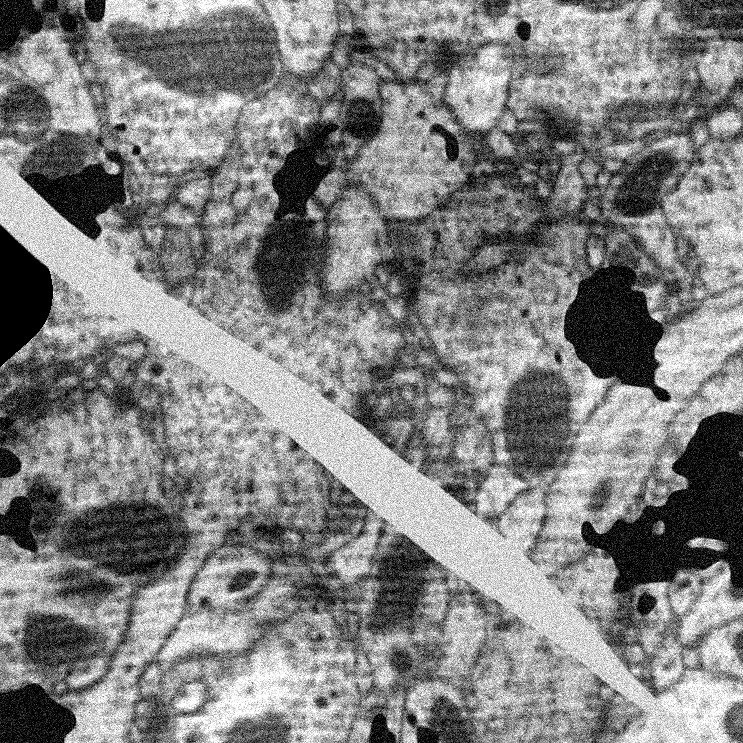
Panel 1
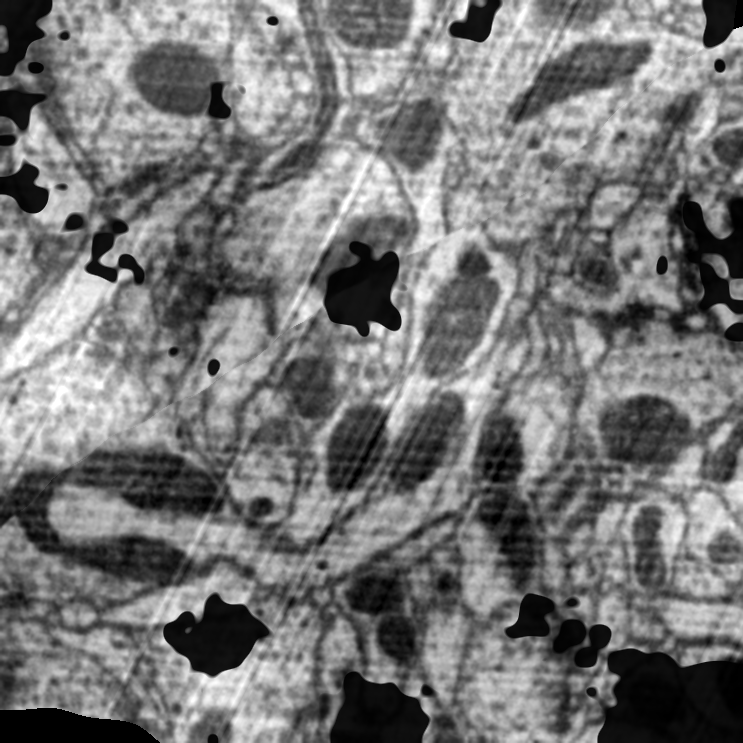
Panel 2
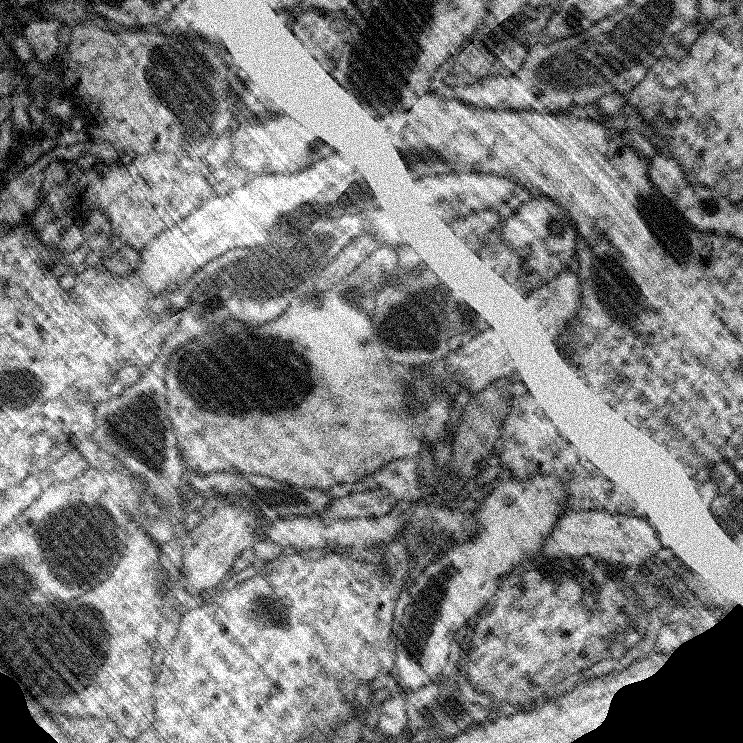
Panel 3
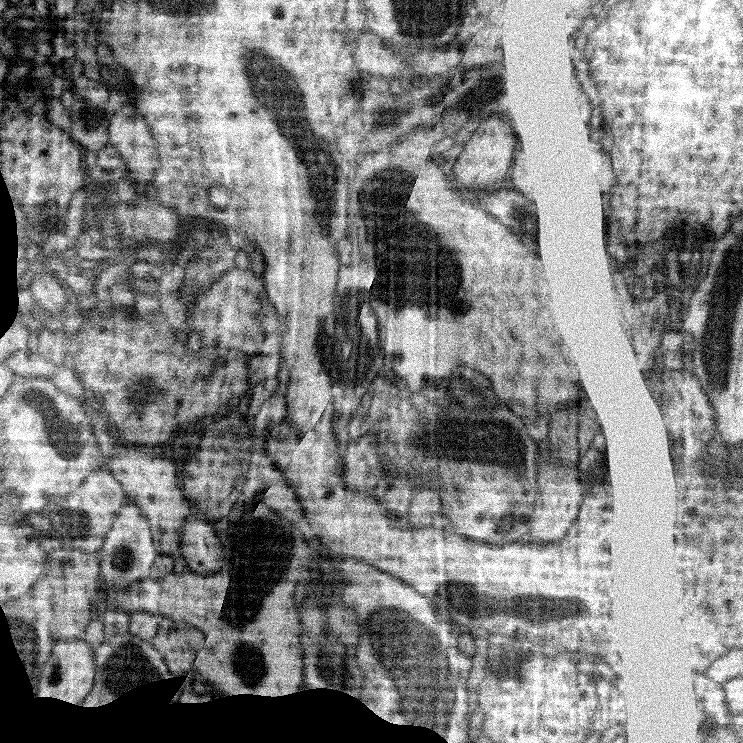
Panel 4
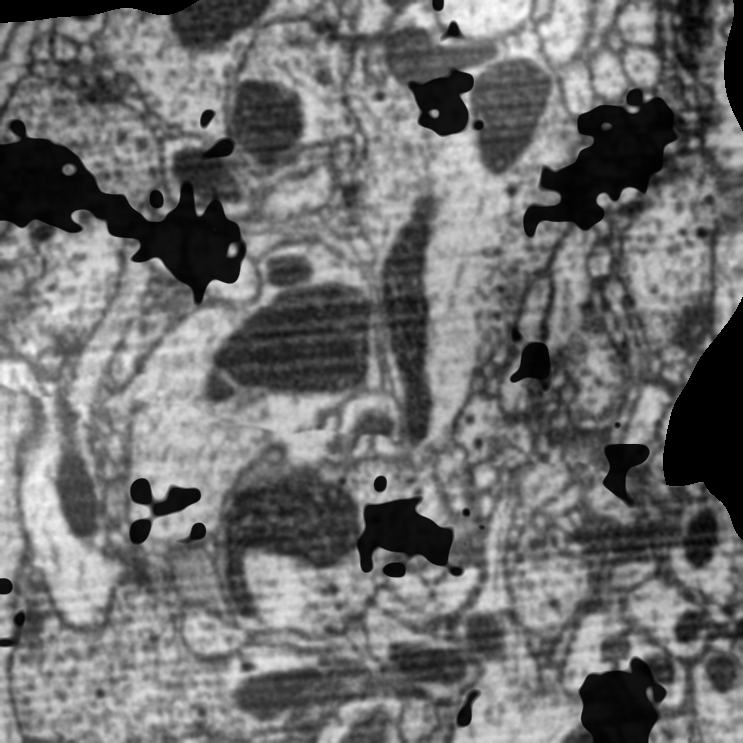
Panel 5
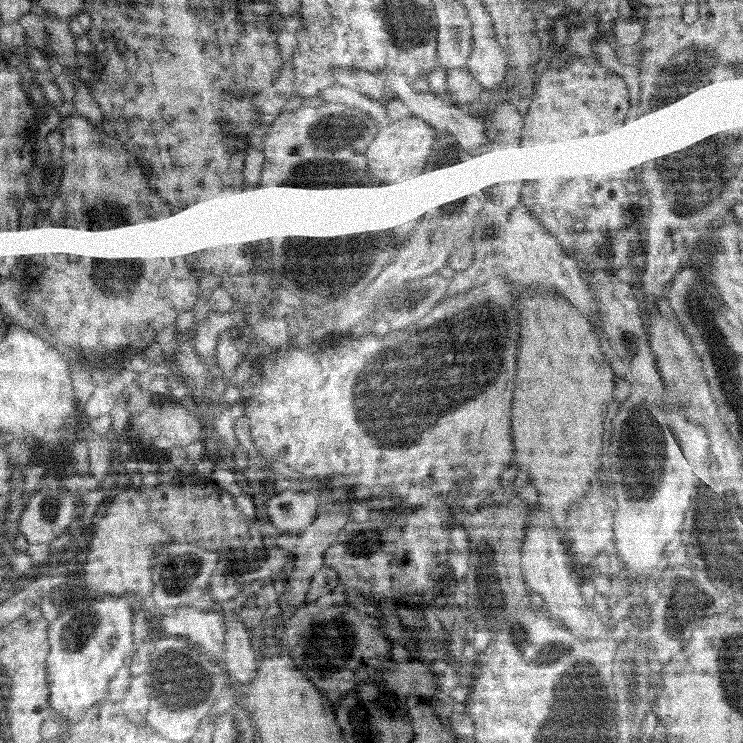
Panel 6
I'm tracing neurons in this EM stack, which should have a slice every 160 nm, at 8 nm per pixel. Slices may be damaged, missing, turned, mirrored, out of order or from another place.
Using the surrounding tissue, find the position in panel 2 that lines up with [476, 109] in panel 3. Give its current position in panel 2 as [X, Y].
[409, 533]

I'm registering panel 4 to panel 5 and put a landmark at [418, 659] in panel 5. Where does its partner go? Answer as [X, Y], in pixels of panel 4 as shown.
[337, 571]

